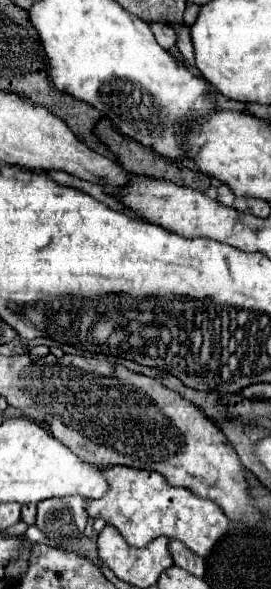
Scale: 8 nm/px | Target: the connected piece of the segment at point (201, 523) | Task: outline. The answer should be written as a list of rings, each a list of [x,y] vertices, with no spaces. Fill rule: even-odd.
[[[101,468],[109,484],[109,490],[99,500],[85,498],[87,514],[91,518],[103,518],[115,526],[127,544],[143,548],[157,536],[181,540],[197,556],[207,556],[215,542],[229,530],[231,522],[223,510],[207,500],[195,496],[191,490],[171,486],[159,472],[137,470],[137,468]]]

